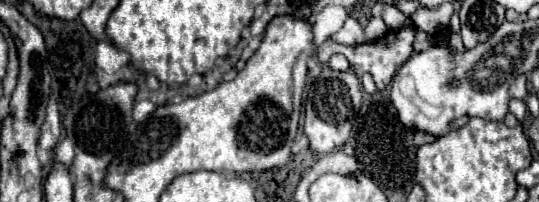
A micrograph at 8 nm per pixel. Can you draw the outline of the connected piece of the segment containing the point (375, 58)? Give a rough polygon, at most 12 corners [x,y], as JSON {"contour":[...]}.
{"contour":[[388,30],[374,42],[326,40],[318,60],[344,54],[358,78],[384,90],[412,54],[416,30]]}

